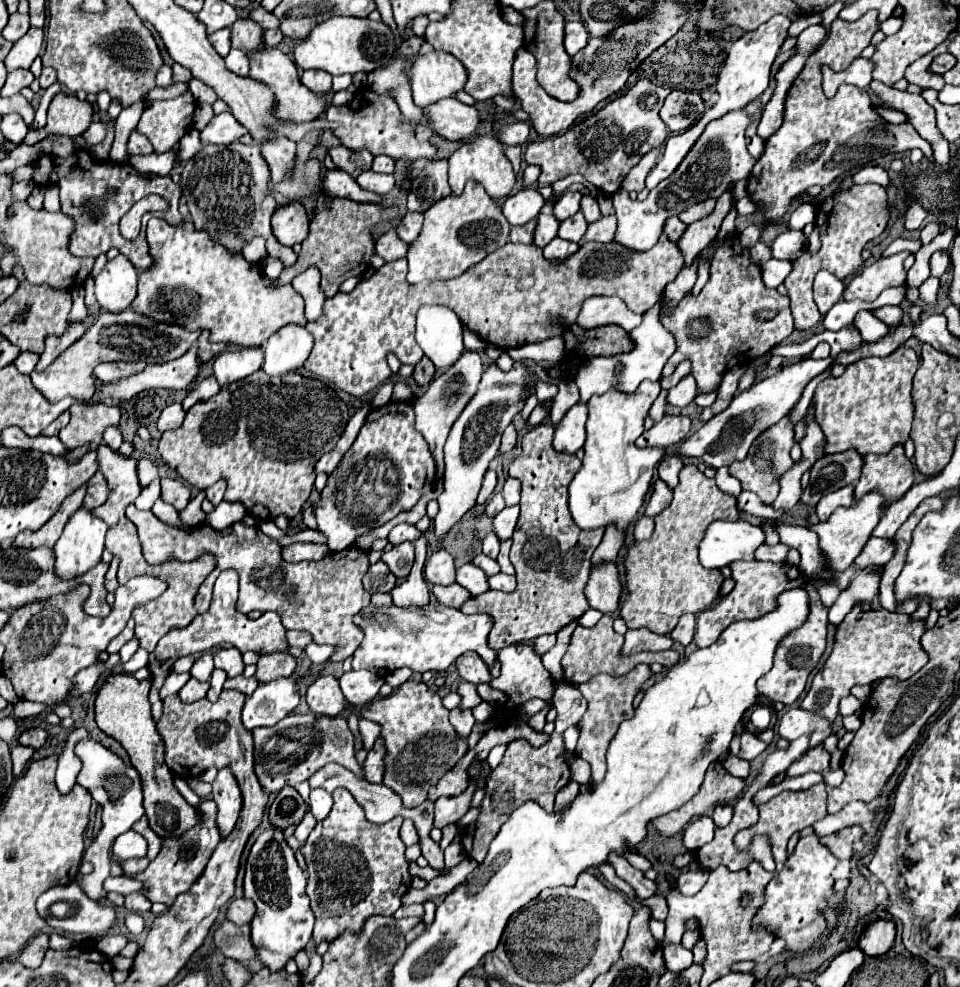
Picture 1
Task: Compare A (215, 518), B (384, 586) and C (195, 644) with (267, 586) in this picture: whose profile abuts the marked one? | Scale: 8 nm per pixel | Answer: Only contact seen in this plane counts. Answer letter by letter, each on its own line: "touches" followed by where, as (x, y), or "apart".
A: touches (221, 529)
B: touches (362, 582)
C: touches (238, 592)

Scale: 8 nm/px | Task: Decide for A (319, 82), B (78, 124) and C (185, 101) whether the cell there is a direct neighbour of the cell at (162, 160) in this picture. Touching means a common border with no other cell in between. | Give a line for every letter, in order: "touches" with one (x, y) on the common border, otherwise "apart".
A: apart
B: apart
C: touches (163, 151)

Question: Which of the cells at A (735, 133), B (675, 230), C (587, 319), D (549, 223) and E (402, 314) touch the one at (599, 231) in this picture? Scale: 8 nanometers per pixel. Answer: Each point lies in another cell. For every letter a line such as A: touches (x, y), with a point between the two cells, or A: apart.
A: touches (616, 226)
B: apart
C: apart
D: apart
E: touches (599, 241)

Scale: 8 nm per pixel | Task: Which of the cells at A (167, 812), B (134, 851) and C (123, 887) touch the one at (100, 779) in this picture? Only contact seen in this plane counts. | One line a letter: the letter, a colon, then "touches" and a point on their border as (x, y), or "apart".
A: touches (142, 786)
B: touches (115, 839)
C: touches (102, 884)

